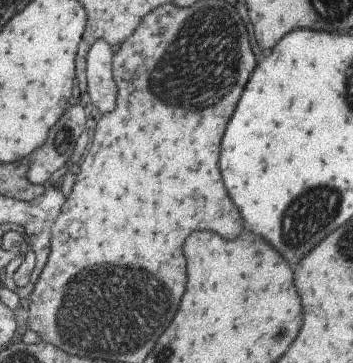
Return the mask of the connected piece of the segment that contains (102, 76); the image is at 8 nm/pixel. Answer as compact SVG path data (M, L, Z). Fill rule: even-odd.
M100 40L96 42L96 46L92 46L90 50L90 58L88 58L88 93L84 96L89 106L96 106L101 113L114 112L117 106L118 86L114 78L113 58L116 49L110 48L108 42Z

